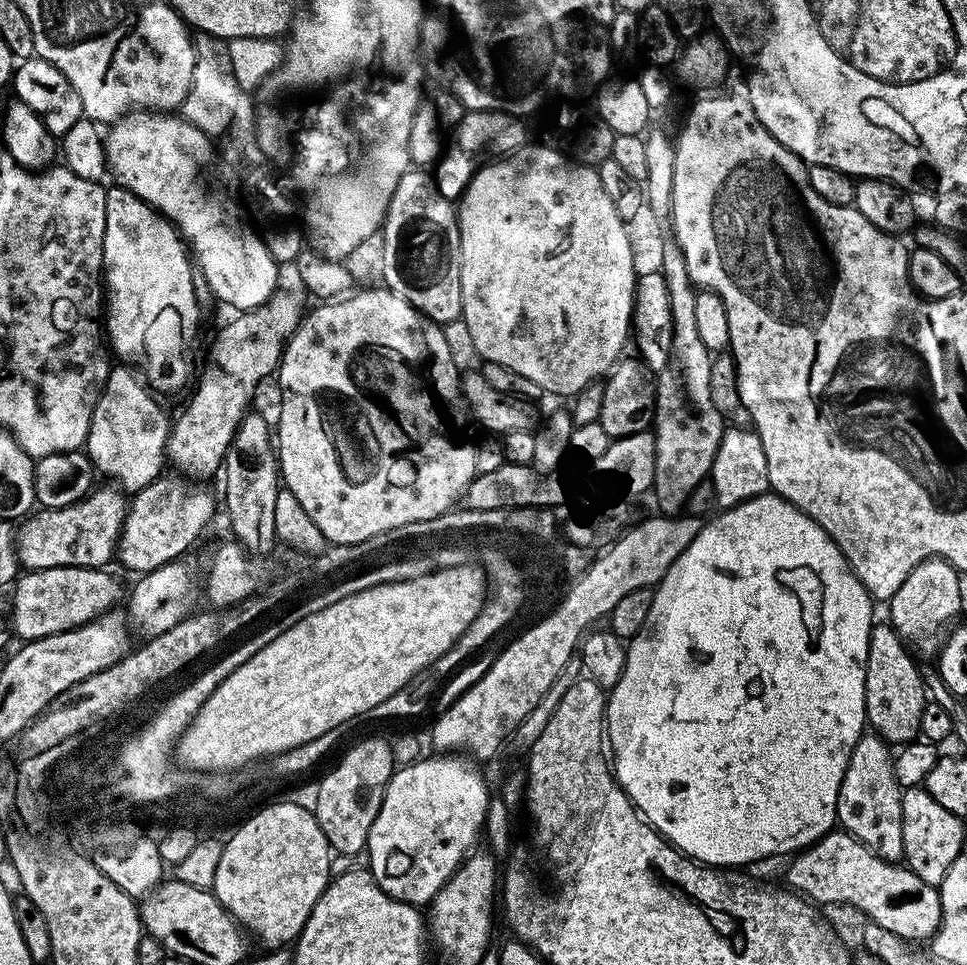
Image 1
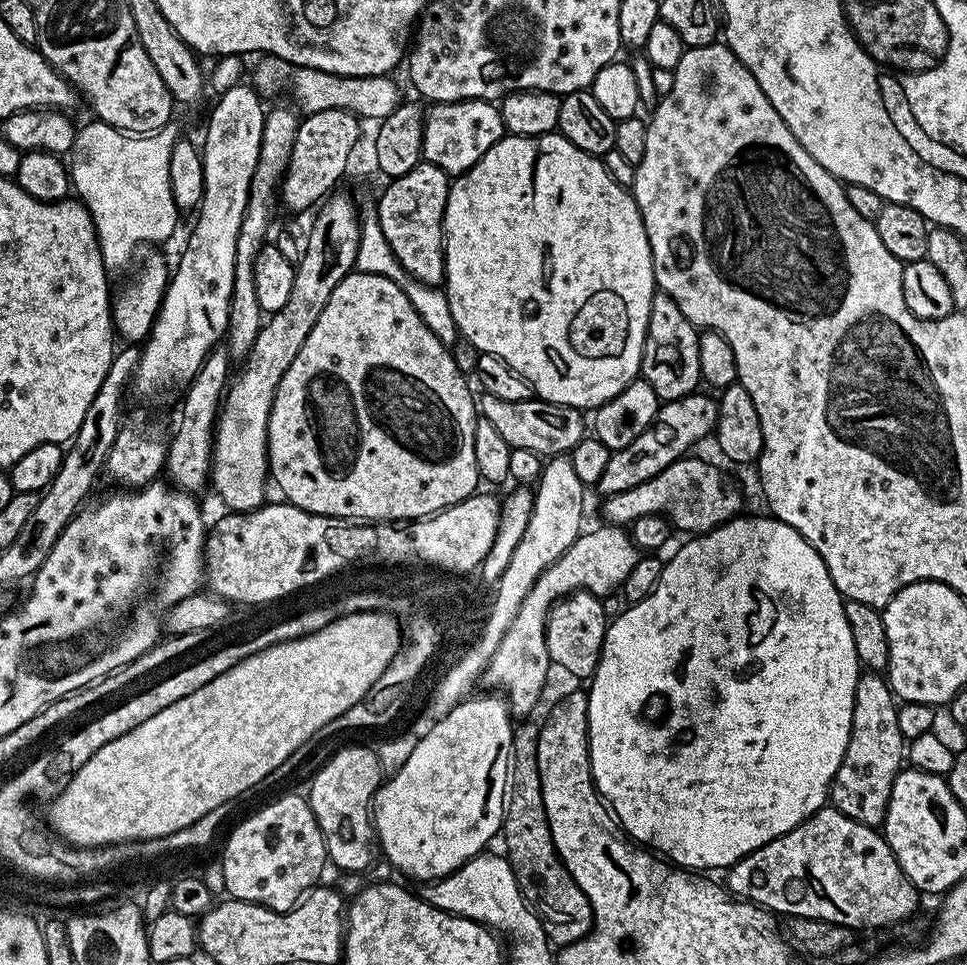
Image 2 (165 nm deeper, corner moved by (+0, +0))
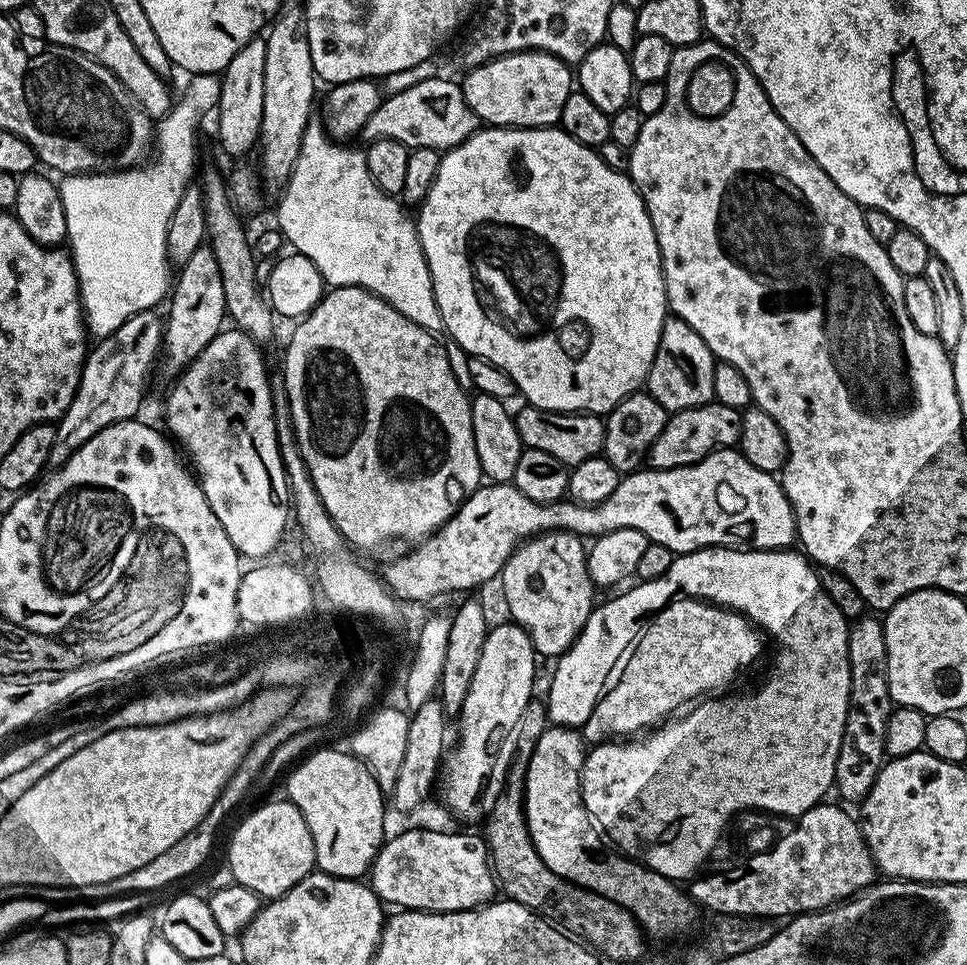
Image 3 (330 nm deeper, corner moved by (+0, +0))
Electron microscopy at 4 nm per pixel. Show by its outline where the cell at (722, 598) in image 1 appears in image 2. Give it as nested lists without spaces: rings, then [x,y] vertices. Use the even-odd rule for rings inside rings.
[[[741,514],[735,520],[727,520],[717,528],[711,528],[709,532],[689,539],[692,540],[689,544],[682,545],[673,554],[672,561],[669,559],[665,563],[660,580],[656,583],[656,588],[653,592],[646,598],[639,600],[636,604],[628,604],[626,608],[628,612],[622,613],[617,620],[615,617],[609,623],[608,633],[604,635],[604,649],[600,655],[600,661],[596,667],[595,674],[590,678],[592,688],[589,687],[587,689],[588,757],[590,758],[590,766],[592,767],[592,780],[596,784],[597,792],[610,805],[619,827],[635,843],[641,846],[647,846],[649,849],[663,854],[669,861],[675,862],[677,865],[683,866],[688,870],[708,870],[704,868],[721,868],[721,870],[727,870],[739,862],[743,856],[749,856],[754,850],[766,846],[774,838],[778,838],[782,834],[794,830],[802,821],[825,807],[826,801],[830,796],[832,780],[836,776],[838,766],[846,754],[846,746],[852,733],[854,694],[856,693],[856,683],[860,677],[862,665],[860,659],[856,657],[856,651],[854,650],[854,634],[850,630],[850,622],[846,622],[846,614],[842,611],[845,599],[834,586],[834,582],[830,578],[830,570],[826,570],[826,562],[822,562],[818,550],[814,550],[814,546],[808,544],[806,538],[802,538],[802,534],[798,534],[798,530],[794,530],[794,526],[786,526],[786,522],[777,520],[771,515],[763,515],[747,516],[747,514]]]

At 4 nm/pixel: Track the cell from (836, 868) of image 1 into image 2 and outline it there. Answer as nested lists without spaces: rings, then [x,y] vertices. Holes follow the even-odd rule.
[[[831,806],[821,808],[794,830],[774,838],[749,856],[743,856],[727,869],[726,876],[726,887],[733,897],[749,900],[758,908],[767,908],[769,912],[784,918],[818,918],[853,930],[888,928],[891,924],[900,924],[907,916],[915,914],[922,899],[910,878],[906,878],[894,850],[890,850],[883,835]]]

